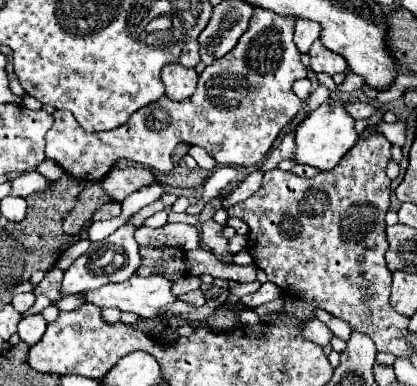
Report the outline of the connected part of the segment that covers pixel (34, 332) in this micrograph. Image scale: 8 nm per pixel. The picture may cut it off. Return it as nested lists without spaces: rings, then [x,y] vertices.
[[[32,315],[32,317],[26,317],[18,323],[18,335],[30,347],[42,339],[44,331],[46,331],[46,319],[42,315]]]

